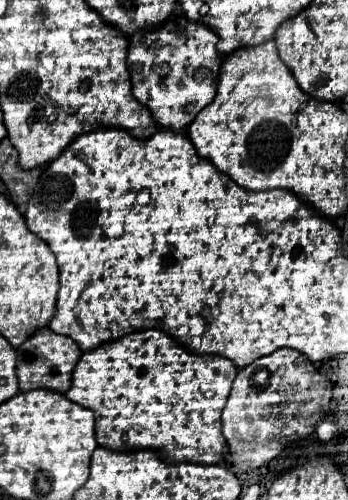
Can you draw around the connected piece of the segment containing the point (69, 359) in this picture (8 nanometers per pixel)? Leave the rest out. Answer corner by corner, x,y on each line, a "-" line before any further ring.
41,329
35,335
31,335
19,349
17,349
17,379
19,379
19,391
33,391
33,389
49,389
57,393
65,393
71,383
73,367
77,365
77,359
81,357
81,351
73,339
65,335
57,335
51,329

